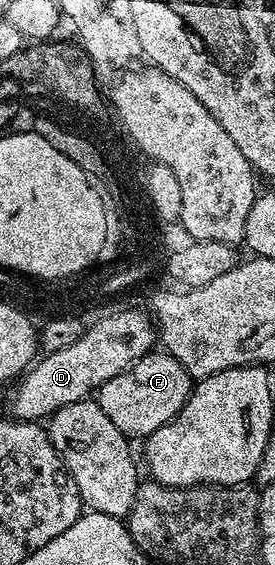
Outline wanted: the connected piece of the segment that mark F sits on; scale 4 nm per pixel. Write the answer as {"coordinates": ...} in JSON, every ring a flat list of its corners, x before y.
{"coordinates":[[151,353,137,359,124,373,104,381,104,385,96,392,96,398,100,409,108,413,112,425,116,425,120,433,124,433,131,440,142,441,147,435,156,433,156,429,160,429,174,419,176,413,180,413,180,409,188,401,191,386,190,374,184,369,184,365,180,365,180,361,176,361,171,355,165,353]]}

